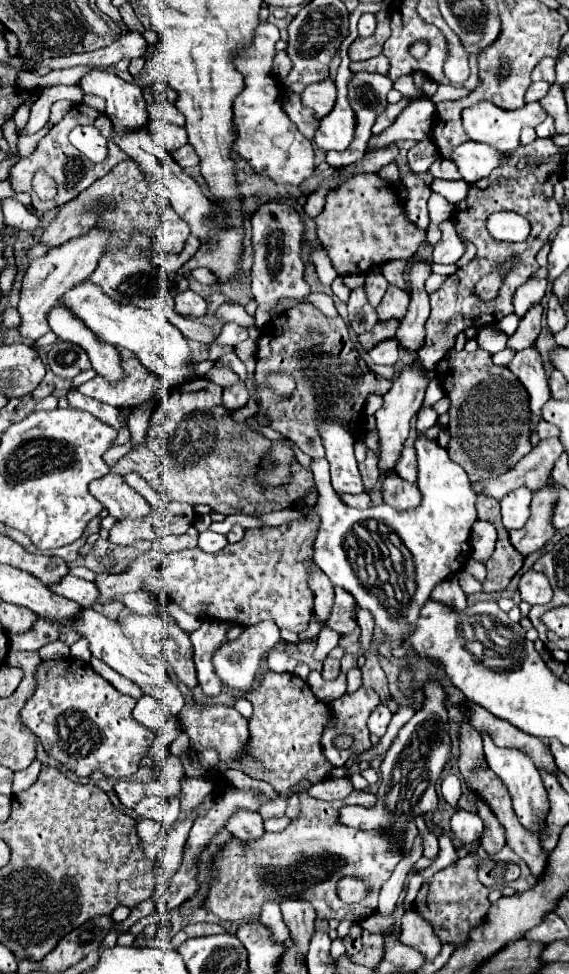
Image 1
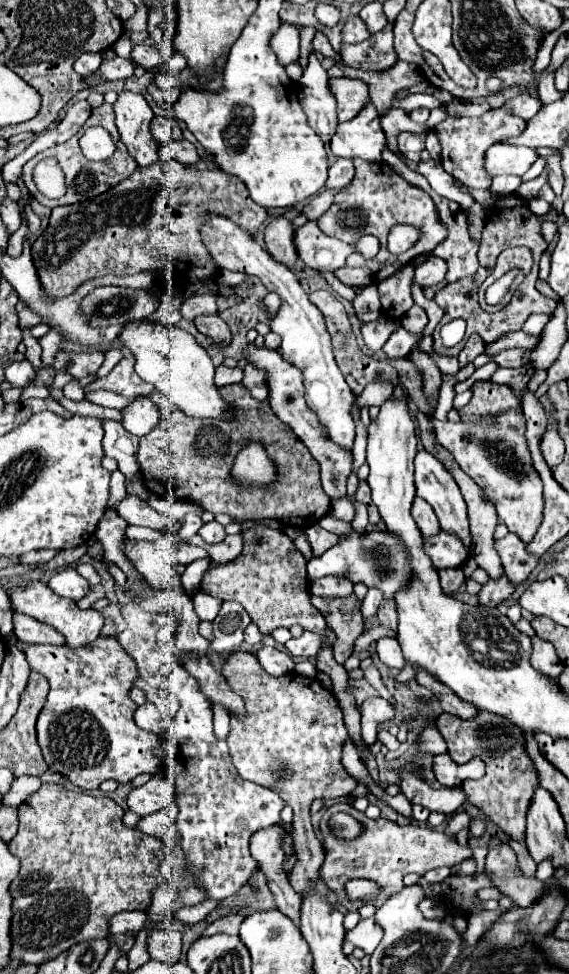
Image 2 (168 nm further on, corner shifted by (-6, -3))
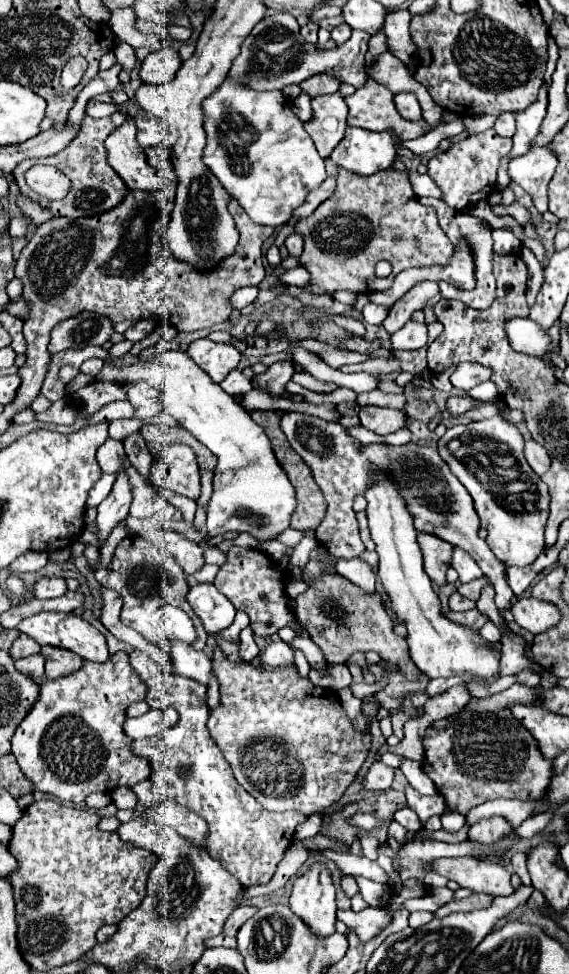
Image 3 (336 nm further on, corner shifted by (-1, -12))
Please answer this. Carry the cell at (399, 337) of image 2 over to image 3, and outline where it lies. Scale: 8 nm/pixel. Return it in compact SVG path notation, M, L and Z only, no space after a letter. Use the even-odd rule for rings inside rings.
M409 320L399 332L391 336L393 350L417 350L427 344L427 326L423 322Z

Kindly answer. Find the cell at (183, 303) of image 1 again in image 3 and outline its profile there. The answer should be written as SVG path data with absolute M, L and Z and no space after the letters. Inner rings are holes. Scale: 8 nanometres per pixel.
M209 338L203 340L195 340L187 354L195 360L195 364L209 374L209 378L215 384L221 384L227 374L237 368L239 360L241 360L241 352L233 346L233 344L217 344L211 342Z

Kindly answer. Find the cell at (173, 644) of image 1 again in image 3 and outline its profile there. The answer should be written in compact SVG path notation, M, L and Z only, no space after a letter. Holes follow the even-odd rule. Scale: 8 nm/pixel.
M127 536L119 542L113 562L109 568L101 568L95 572L95 578L105 584L107 588L113 588L115 592L119 592L119 596L123 598L123 610L121 610L121 620L123 622L131 622L135 620L135 604L139 602L149 602L153 606L161 606L161 604L173 604L181 610L185 610L189 614L189 618L193 620L195 628L197 628L197 640L191 644L195 650L203 650L205 642L207 642L207 632L199 620L199 616L193 612L193 608L187 602L187 592L189 592L189 584L185 578L183 568L177 564L177 560L167 552L161 550L157 544L143 540L141 536Z

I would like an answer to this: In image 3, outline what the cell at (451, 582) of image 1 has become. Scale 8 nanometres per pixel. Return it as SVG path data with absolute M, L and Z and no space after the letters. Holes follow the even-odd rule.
M419 534L417 542L419 542L419 548L421 548L423 560L425 560L425 572L427 572L427 576L435 584L439 584L439 586L447 584L445 572L451 566L453 546L449 542L445 542L445 540L439 540L433 534Z

